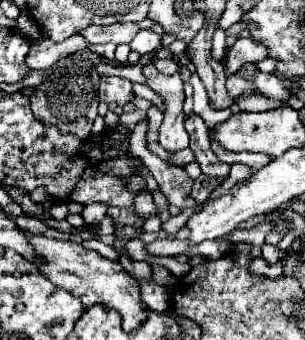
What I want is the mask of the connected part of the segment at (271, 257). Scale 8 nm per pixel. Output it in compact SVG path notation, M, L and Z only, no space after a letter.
M263 245L263 259L269 263L269 265L275 265L279 259L285 257L285 251L277 249L275 245Z

